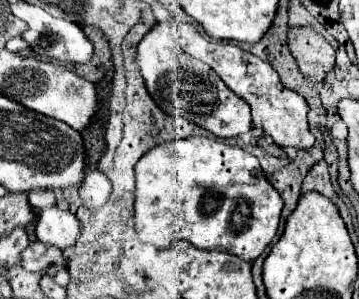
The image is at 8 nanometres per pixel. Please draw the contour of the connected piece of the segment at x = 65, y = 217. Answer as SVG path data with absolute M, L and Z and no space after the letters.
M47 207L39 211L35 233L41 243L67 249L73 247L75 241L79 239L81 225L73 213L61 211L59 207Z

